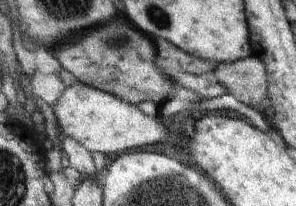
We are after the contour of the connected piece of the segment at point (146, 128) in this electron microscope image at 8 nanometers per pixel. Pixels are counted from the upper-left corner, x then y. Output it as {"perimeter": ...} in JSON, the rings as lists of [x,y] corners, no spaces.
{"perimeter":[[[77,82],[68,87],[59,99],[55,110],[63,138],[79,141],[91,153],[120,155],[127,149],[147,147],[147,145],[169,139],[168,123],[161,121],[161,117],[158,115],[147,116],[147,113],[143,113],[137,105],[131,105],[117,95],[83,82]]]}

